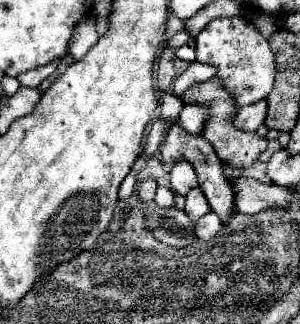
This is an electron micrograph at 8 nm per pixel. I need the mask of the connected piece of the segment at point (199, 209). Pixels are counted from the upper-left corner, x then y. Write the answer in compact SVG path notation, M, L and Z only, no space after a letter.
M199 187L191 189L187 195L185 195L187 203L185 203L185 213L189 215L191 221L197 221L199 217L203 217L205 213L209 213L209 205L207 205L207 199L203 195L203 191Z

